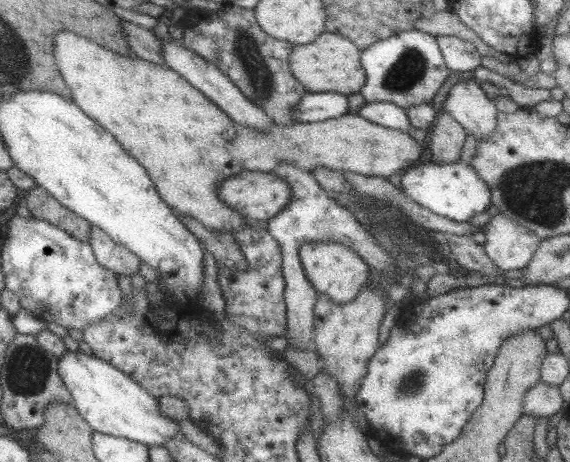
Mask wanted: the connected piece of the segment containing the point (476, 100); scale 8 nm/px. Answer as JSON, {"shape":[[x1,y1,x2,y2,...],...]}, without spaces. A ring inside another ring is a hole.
{"shape":[[458,79,450,86,442,111,452,116,477,140,489,138,497,127,497,111,492,100,472,79]]}

